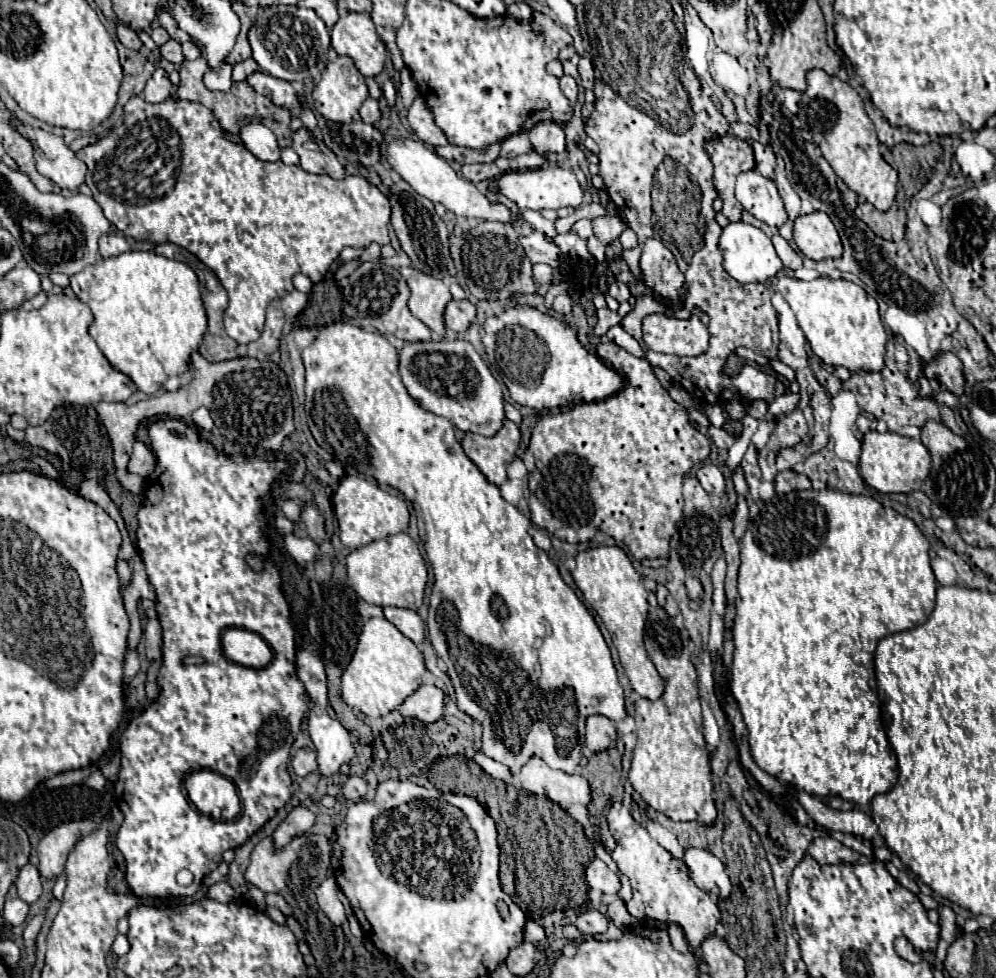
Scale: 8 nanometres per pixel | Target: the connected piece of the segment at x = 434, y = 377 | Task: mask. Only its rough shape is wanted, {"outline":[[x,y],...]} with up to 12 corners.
{"outline":[[465,340],[399,352],[407,392],[459,430],[495,436],[499,382]]}

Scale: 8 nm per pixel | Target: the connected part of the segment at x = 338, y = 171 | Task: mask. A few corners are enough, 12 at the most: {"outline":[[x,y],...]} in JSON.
{"outline":[[307,128],[293,132],[293,150],[311,174],[345,178],[345,168]]}

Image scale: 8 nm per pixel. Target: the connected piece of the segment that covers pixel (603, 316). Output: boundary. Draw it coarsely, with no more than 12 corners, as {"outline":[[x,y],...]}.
{"outline":[[607,307],[596,310],[595,334],[605,334],[621,322]]}

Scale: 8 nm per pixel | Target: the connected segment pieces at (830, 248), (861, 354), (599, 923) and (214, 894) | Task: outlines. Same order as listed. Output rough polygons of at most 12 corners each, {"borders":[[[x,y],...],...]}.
{"borders":[[[825,212],[797,216],[793,240],[811,260],[839,258],[841,238]],[[781,276],[813,354],[881,370],[879,306],[849,280]],[[597,910],[579,914],[575,926],[595,936],[607,930],[607,918]],[[217,882],[207,894],[211,900],[229,904],[239,894],[227,884]]]}

